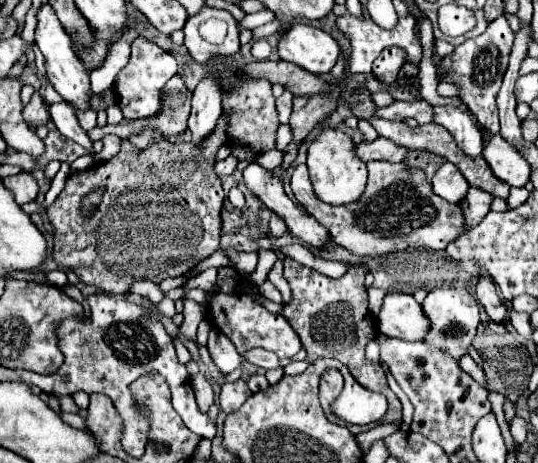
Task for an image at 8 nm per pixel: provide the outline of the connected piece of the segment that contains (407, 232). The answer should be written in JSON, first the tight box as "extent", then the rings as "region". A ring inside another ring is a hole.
{"extent":[291,161,467,257],"region":[[[369,161],[369,179],[363,195],[343,207],[333,207],[315,195],[309,179],[307,165],[297,165],[291,177],[291,189],[295,199],[319,221],[327,227],[329,235],[335,243],[357,255],[379,257],[393,251],[403,251],[407,247],[427,247],[427,249],[445,249],[459,235],[467,233],[467,225],[463,219],[461,205],[447,203],[437,197],[431,185],[425,181],[423,169],[409,169],[403,163],[387,163],[387,161]]]}

